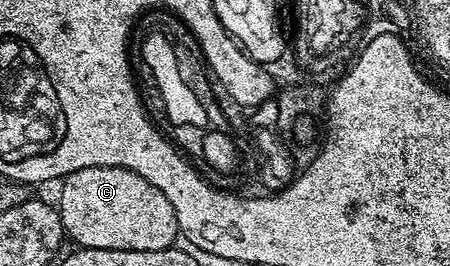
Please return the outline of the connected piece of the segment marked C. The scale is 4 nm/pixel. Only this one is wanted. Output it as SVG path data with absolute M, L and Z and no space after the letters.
M83 167L63 177L56 209L64 233L81 248L116 250L164 250L175 245L179 236L177 214L166 194L147 182L141 175L124 167Z

